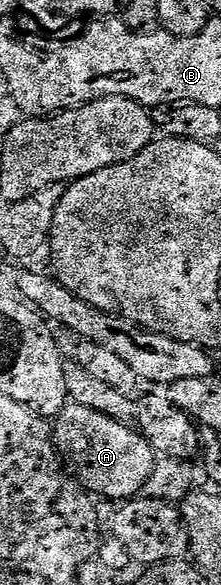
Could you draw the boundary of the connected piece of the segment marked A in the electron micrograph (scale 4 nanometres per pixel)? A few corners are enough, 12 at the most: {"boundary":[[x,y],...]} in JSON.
{"boundary":[[89,402],[66,403],[55,436],[85,487],[136,497],[152,443]]}

